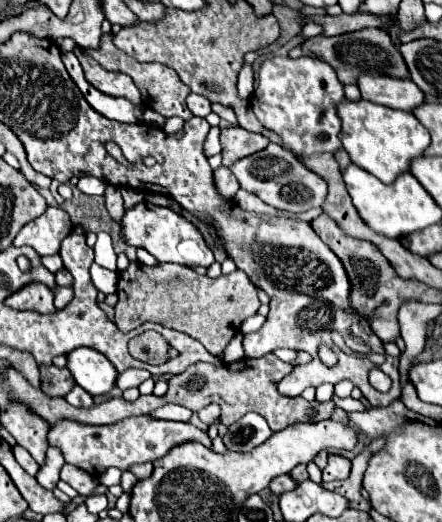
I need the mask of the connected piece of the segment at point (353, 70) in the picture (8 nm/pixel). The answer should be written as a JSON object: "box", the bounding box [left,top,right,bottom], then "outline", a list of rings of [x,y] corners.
{"box":[289,28,407,84],"outline":[[[361,28],[357,32],[347,32],[341,36],[313,36],[305,40],[303,44],[295,46],[289,56],[299,58],[299,56],[315,56],[321,58],[323,62],[331,64],[343,84],[355,84],[359,76],[369,74],[369,76],[391,76],[391,78],[407,78],[407,64],[399,52],[399,46],[391,40],[389,32],[383,28]]]}

